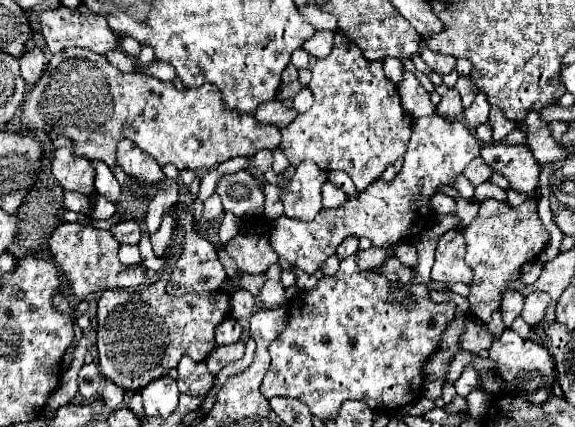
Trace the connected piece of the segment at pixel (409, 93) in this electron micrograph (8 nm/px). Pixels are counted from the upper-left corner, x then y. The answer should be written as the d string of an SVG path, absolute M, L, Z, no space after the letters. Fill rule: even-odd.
M405 70L405 78L397 88L399 88L399 96L401 96L401 106L407 114L411 114L413 118L435 114L435 106L431 104L429 94L419 84L415 74Z

